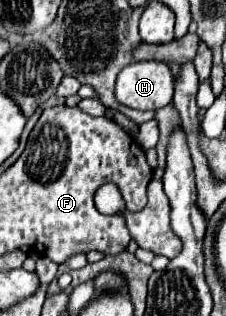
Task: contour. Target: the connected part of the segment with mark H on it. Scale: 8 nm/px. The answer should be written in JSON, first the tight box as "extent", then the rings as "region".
{"extent":[115,62,173,110],"region":[[[131,62],[115,82],[119,104],[137,110],[157,110],[173,98],[173,74],[165,62]]]}

